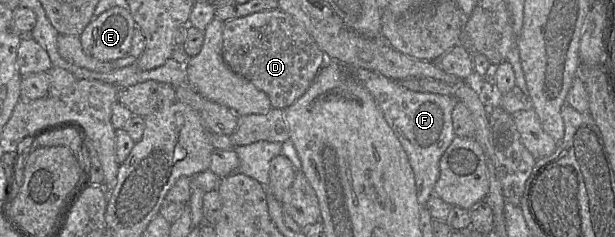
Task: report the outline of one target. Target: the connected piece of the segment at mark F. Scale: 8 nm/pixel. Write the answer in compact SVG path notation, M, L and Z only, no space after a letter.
M367 69L352 70L353 77L364 83L373 96L406 152L414 173L417 200L424 207L433 195L439 178L440 158L456 136L452 125L452 110L458 100L453 96L409 90L398 81Z

